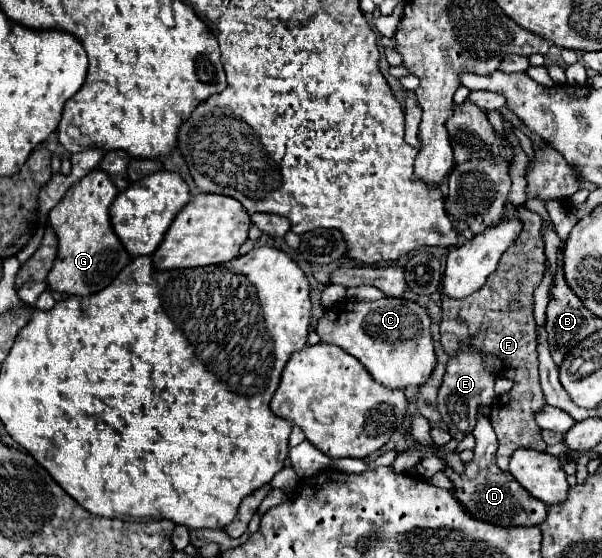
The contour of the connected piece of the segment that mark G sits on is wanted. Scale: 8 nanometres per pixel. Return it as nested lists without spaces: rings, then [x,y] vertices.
[[[93,170],[87,174],[87,178],[71,186],[63,200],[51,210],[49,226],[55,230],[59,242],[55,264],[47,274],[47,284],[51,290],[71,296],[91,296],[109,286],[123,266],[127,266],[129,254],[111,230],[109,220],[109,206],[113,204],[115,196],[117,188],[107,174]]]

